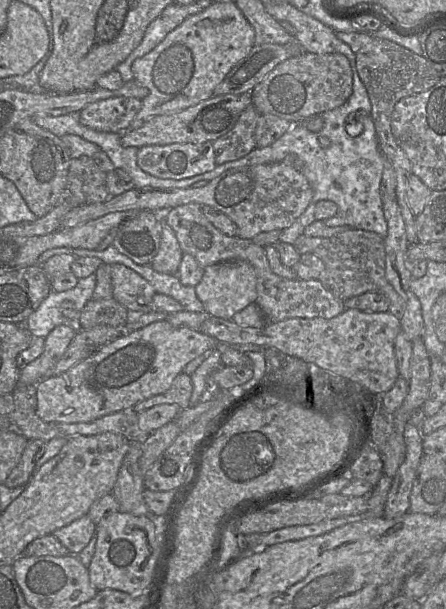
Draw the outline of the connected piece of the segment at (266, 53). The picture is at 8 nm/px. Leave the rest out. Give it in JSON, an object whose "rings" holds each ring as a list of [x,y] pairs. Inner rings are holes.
{"rings":[[[296,38],[286,44],[254,45],[215,88],[213,96],[251,92],[278,64],[305,52]]]}

